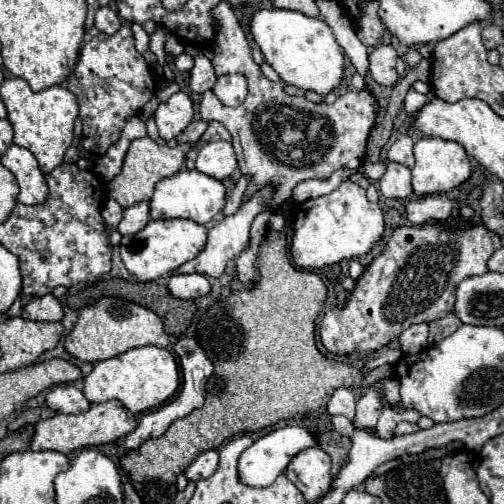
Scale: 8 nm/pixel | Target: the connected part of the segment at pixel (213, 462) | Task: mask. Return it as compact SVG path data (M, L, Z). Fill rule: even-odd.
M207 450L207 452L201 452L193 462L191 466L185 470L185 476L187 480L201 480L201 478L209 478L215 470L217 470L217 462L219 462L219 456L215 450Z

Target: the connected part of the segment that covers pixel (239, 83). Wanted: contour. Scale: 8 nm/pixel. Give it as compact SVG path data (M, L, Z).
M241 74L219 76L215 86L213 86L213 92L225 106L239 106L247 94L245 78Z

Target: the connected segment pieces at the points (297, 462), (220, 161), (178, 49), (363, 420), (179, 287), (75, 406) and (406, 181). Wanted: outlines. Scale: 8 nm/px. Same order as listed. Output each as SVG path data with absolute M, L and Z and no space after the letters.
M319 448L301 450L287 466L287 478L301 490L307 502L317 500L331 486L331 460Z
M223 140L203 144L199 148L199 156L195 160L195 166L199 172L213 176L217 180L229 178L237 168L237 158L235 158L233 146Z
M169 34L167 36L165 43L165 52L169 56L178 56L184 51L184 46L177 40L177 37L174 34Z
M373 388L365 390L363 396L357 402L357 414L353 418L353 426L357 430L365 430L373 436L379 436L375 432L375 426L377 426L377 418L379 418L381 410L383 410L383 402L381 402L379 392L373 390Z
M173 274L167 280L167 288L173 298L181 300L195 300L211 290L209 280L203 274Z
M61 384L47 394L47 406L59 414L81 414L89 410L91 404L79 388L71 384Z
M387 162L387 172L379 180L379 190L385 198L399 198L399 200L409 198L413 194L409 168L395 162Z

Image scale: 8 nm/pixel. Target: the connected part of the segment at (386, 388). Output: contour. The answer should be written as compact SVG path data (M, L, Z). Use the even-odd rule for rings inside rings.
M385 378L383 380L383 394L385 394L385 400L389 404L399 402L399 382L397 382L397 378Z

